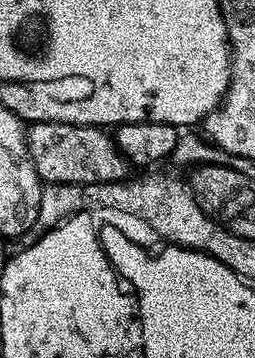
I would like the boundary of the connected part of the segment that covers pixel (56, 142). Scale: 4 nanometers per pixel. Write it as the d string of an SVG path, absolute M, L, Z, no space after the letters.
M53 121L50 129L42 129L34 140L33 160L41 181L48 184L101 184L119 183L127 177L126 158L103 127L58 121Z

